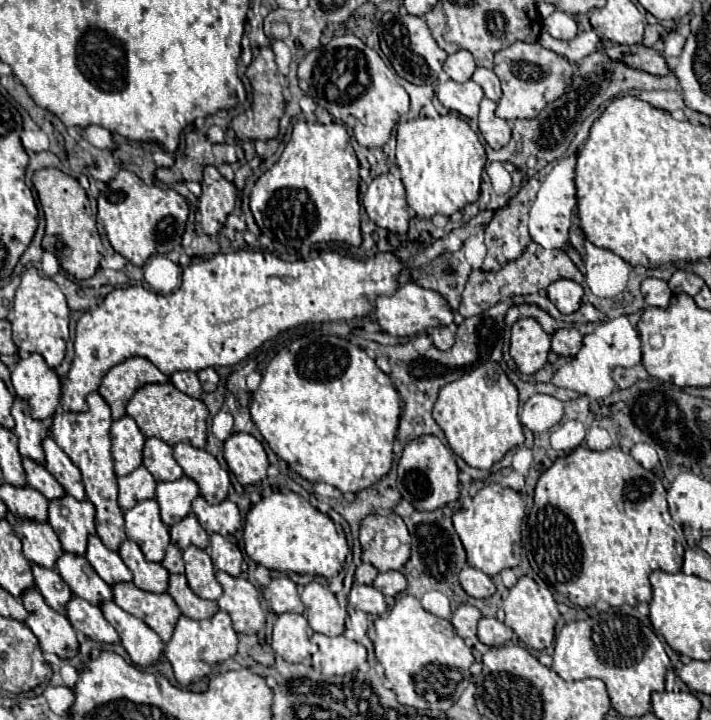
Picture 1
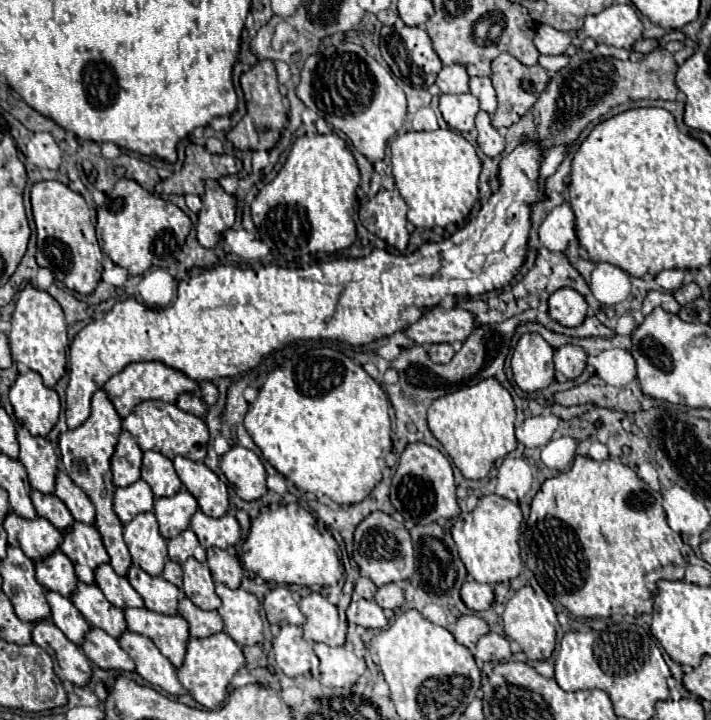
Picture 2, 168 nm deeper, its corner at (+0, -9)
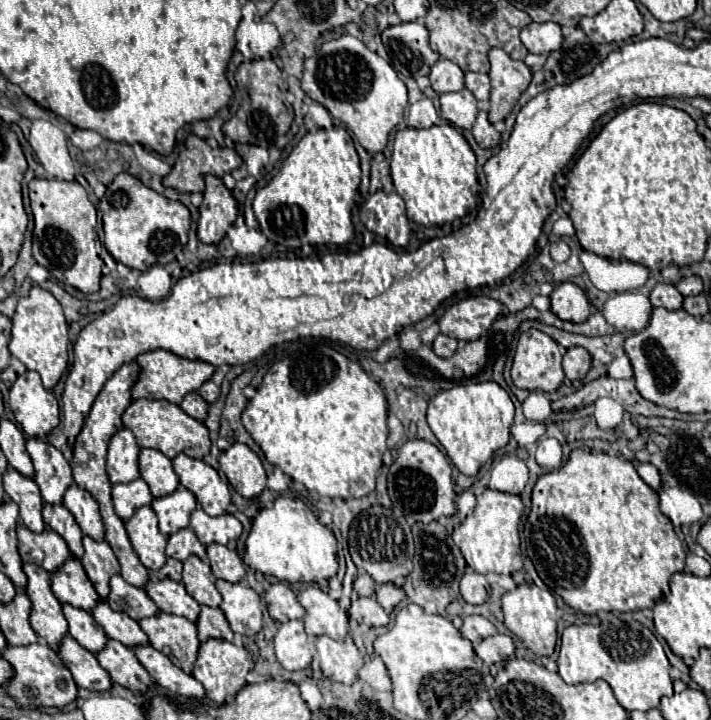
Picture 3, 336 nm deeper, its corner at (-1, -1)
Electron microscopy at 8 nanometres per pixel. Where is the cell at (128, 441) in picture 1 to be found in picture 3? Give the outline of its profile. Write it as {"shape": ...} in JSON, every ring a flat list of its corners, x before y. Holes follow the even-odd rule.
{"shape":[[121,428,109,444,107,454,107,474,113,484,117,482,131,482,139,476,139,446,135,442,135,436,129,428]]}

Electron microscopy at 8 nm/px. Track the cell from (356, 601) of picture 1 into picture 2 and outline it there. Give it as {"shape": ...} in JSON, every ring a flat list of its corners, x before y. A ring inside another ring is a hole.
{"shape":[[374,600,351,602,347,613,348,622,364,626,364,628,386,628,388,626,388,620,382,608]]}

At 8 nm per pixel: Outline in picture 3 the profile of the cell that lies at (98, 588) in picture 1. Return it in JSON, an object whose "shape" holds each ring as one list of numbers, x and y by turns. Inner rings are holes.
{"shape":[[105,598,99,600,99,604,91,610,91,616,97,620,97,624,103,626,109,638,117,638,125,646,133,648,137,644,147,644,147,634,141,630,141,626,125,612,115,612]]}

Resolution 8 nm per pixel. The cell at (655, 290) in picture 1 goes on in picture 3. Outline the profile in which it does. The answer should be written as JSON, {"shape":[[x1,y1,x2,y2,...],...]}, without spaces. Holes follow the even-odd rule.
{"shape":[[657,284,651,294,649,294,651,304,669,308,669,310,679,310,683,304,683,296,679,294,679,290,675,288,675,284]]}

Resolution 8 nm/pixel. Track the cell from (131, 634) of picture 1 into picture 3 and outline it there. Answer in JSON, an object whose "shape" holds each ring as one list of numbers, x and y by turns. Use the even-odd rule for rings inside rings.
{"shape":[[151,644,135,646,135,656,149,672,151,680,159,686,185,698,201,698,205,694,201,682,197,682,191,674,185,674,179,666,175,666,163,652,155,650]]}

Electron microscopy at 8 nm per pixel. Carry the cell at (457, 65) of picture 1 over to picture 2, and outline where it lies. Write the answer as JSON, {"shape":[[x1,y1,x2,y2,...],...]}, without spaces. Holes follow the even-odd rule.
{"shape":[[452,64,444,66,436,76,436,86,442,94,464,94,468,92,468,74,464,66]]}

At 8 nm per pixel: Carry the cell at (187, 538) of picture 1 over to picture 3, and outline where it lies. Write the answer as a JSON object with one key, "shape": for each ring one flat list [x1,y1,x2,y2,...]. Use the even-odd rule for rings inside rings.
{"shape":[[183,528,183,530,169,536,169,540,167,540,167,556,173,556,173,558,183,562,191,554,199,556,201,560,207,560,205,546,199,542,199,538,195,536,195,532,191,528]]}

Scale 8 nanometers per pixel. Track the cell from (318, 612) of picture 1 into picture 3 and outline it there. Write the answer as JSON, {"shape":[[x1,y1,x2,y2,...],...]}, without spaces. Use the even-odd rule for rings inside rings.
{"shape":[[339,567,337,574,331,579,319,582,294,582,293,584,283,582,293,590,293,594,297,596,297,600,307,612,305,618,301,618,301,622,303,626,305,622,305,632,309,636,325,634,333,640,343,640,348,634,348,614,338,604,345,575,342,567],[313,585,321,590,313,588]]}

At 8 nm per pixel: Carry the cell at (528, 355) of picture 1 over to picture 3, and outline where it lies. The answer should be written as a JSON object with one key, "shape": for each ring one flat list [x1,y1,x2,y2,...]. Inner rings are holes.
{"shape":[[535,328,523,332,519,336,513,368,511,368,511,378,515,386,525,388,525,390,543,390,543,392,557,390,565,380,565,374,561,368,561,356,563,356,563,348,557,342,553,342,553,338,549,338,545,332,535,330]]}

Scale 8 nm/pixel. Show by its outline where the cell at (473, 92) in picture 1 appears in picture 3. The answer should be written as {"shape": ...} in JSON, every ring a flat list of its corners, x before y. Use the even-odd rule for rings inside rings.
{"shape":[[465,88,441,94,441,118,457,128,471,128,477,116,477,98]]}

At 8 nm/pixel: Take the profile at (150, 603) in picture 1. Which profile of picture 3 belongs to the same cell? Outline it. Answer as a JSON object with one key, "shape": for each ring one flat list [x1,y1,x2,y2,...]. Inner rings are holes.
{"shape":[[159,612,149,618,141,618,139,626,149,636,153,648,171,658,175,666,185,670,187,674,193,668,197,656,197,628,183,616]]}

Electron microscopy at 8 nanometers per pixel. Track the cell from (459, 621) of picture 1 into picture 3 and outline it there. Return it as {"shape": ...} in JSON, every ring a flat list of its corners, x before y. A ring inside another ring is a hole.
{"shape":[[471,614,471,616,463,618,463,626,459,628,459,632,463,638,467,638,471,642,481,642,487,636,493,636,497,632,497,628,485,616]]}

